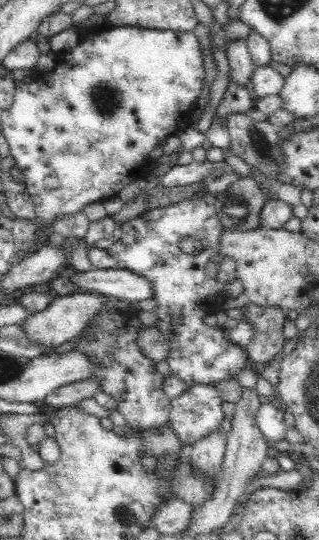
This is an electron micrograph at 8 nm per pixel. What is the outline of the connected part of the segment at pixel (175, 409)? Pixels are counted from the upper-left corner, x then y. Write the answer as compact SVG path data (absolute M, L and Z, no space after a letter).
M189 386L185 393L171 401L168 426L176 431L181 443L191 445L198 439L219 431L225 419L223 403L216 386Z

